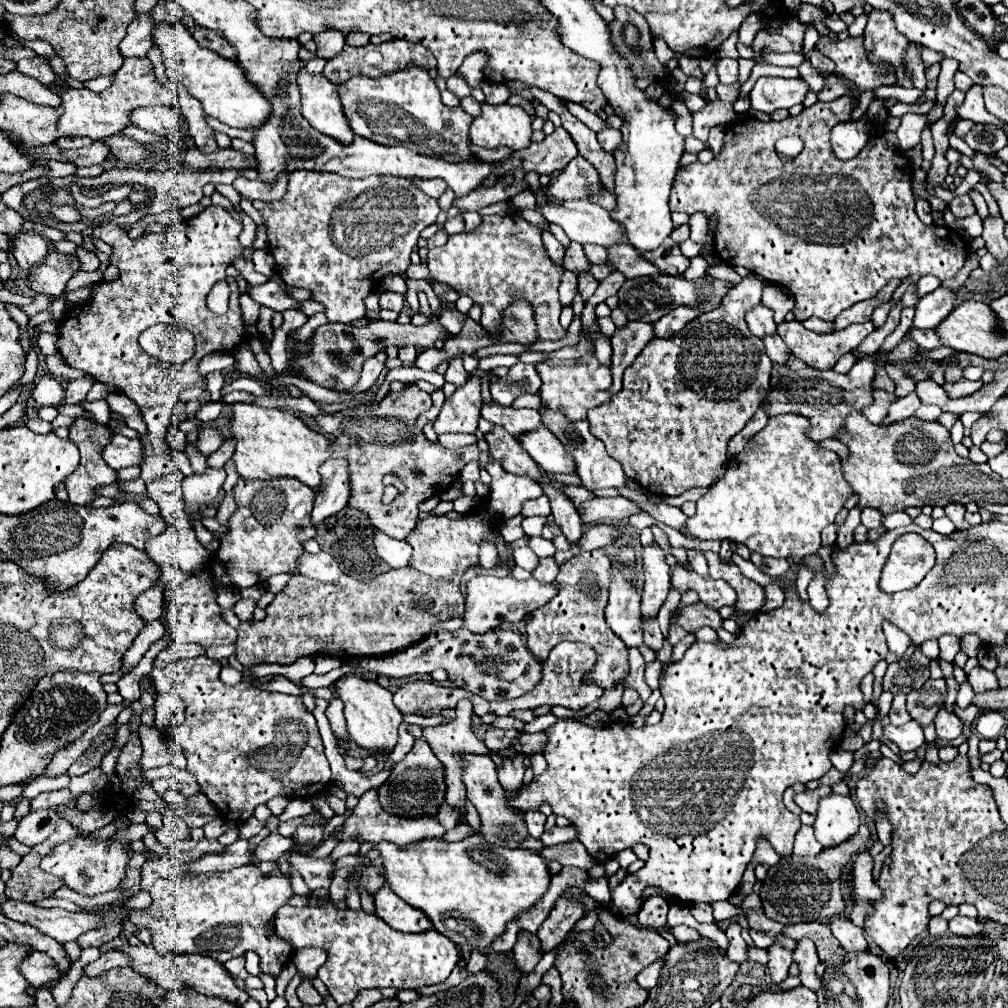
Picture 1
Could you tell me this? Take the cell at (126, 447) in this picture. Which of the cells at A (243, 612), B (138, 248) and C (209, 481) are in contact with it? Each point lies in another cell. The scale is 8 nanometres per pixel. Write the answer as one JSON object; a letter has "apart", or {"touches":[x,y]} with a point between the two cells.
{"A":"apart","B":{"touches":[144,452]},"C":"apart"}

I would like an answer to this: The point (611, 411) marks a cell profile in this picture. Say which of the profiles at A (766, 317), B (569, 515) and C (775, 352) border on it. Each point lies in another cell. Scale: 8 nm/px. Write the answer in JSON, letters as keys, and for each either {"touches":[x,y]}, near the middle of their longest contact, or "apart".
{"A":{"touches":[747,324]},"B":"apart","C":{"touches":[767,353]}}

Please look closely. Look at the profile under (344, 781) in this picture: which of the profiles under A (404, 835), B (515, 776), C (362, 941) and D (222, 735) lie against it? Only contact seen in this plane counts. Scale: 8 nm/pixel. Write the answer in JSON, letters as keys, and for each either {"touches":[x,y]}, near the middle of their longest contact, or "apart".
{"A":{"touches":[367,790]},"B":"apart","C":"apart","D":{"touches":[323,746]}}

